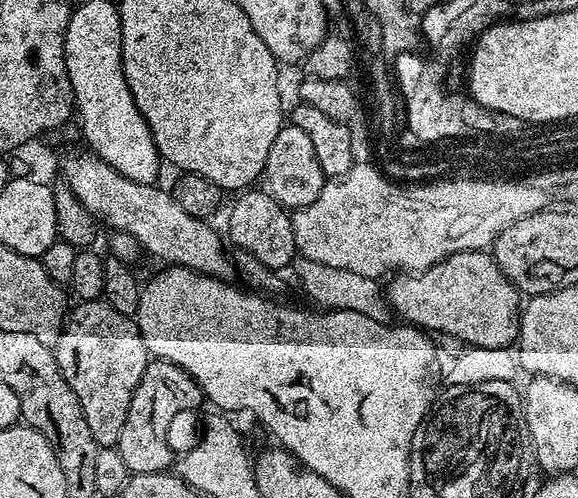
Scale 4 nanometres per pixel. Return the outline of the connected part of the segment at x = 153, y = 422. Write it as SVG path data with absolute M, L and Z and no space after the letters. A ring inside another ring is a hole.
M152 359L147 365L145 374L141 374L141 382L133 394L133 402L129 402L129 418L121 430L117 449L124 460L128 473L133 472L165 472L172 467L171 448L167 445L167 427L174 422L175 416L195 408L199 403L204 403L205 397L197 382L181 366L168 360Z

